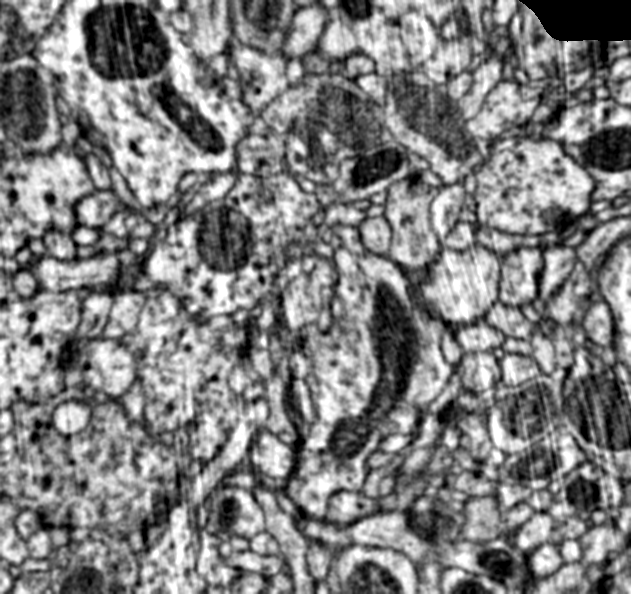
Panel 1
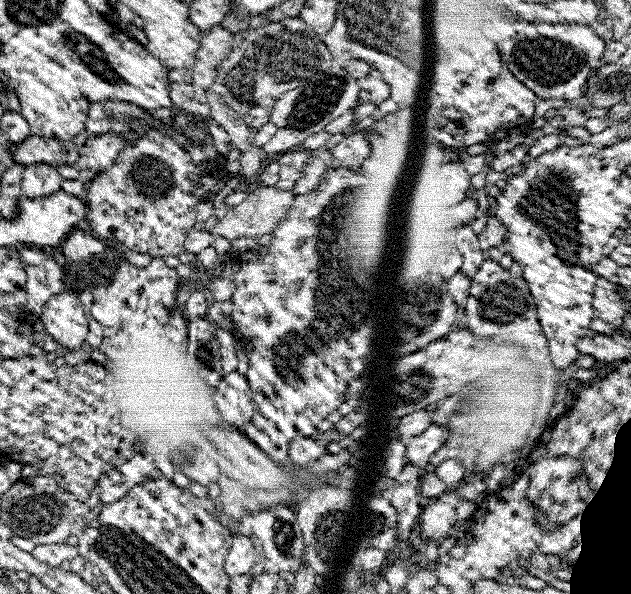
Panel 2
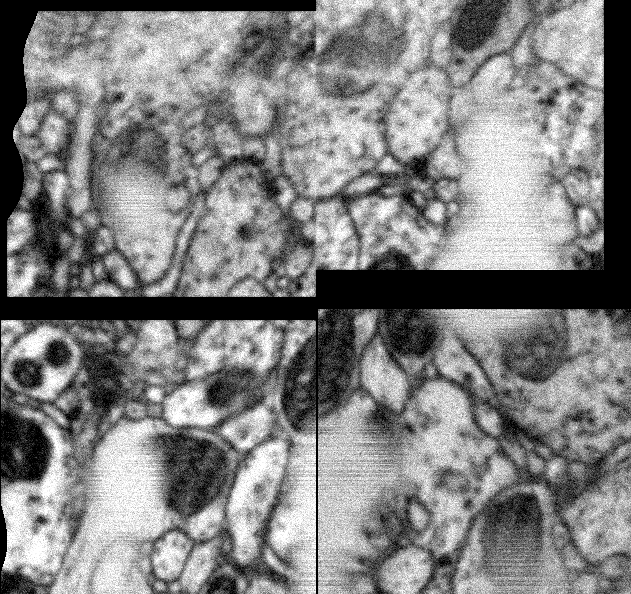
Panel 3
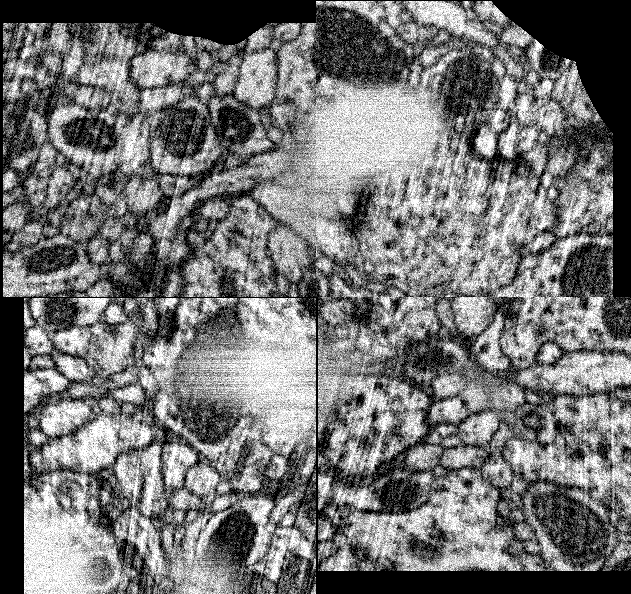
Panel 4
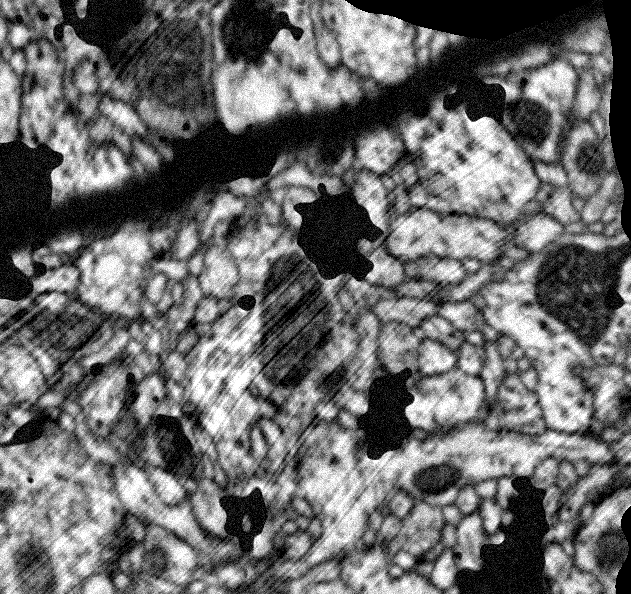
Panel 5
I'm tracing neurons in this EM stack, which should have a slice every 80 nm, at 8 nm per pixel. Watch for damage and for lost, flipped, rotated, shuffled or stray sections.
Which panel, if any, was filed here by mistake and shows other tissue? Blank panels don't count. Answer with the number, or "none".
3

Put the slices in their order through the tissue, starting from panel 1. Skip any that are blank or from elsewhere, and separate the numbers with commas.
1, 2, 4, 5

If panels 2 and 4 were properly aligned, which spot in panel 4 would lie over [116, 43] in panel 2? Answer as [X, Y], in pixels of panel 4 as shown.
[391, 560]

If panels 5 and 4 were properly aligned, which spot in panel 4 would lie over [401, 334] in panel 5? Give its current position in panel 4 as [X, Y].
[103, 357]

